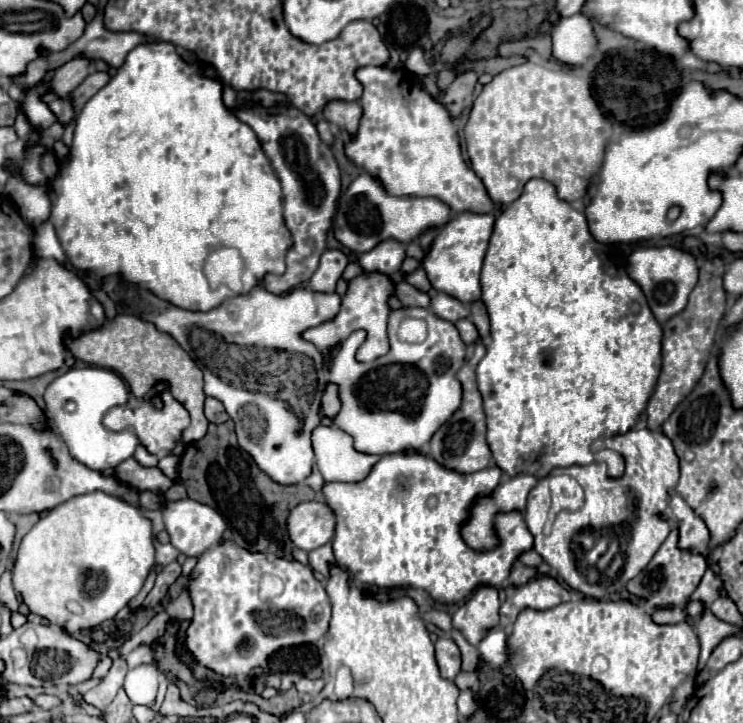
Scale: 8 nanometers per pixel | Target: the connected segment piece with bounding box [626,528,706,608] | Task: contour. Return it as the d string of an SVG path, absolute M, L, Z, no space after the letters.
M674 528L670 536L664 540L664 544L660 546L660 550L654 554L654 558L648 562L648 566L626 584L632 596L638 596L658 608L672 608L690 598L690 594L696 590L696 586L700 584L706 572L706 560L700 554L692 554L676 548L676 542L678 542L678 532Z

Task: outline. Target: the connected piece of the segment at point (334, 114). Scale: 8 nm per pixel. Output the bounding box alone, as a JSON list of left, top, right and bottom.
[322,100,362,136]

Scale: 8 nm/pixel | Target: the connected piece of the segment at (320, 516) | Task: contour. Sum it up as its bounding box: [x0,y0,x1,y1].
[288,500,336,552]

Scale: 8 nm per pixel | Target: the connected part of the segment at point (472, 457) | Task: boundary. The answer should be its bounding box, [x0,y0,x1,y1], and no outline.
[428,344,492,472]

